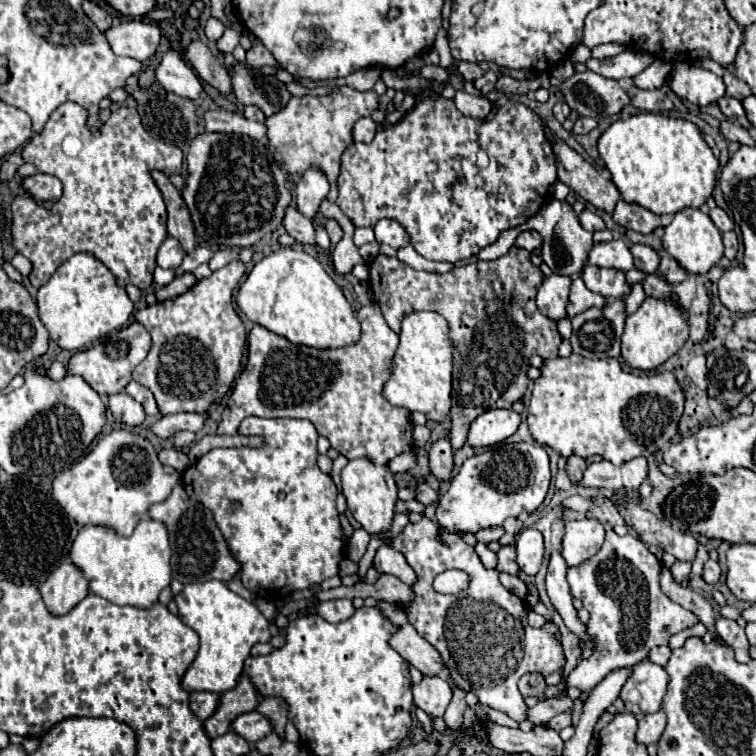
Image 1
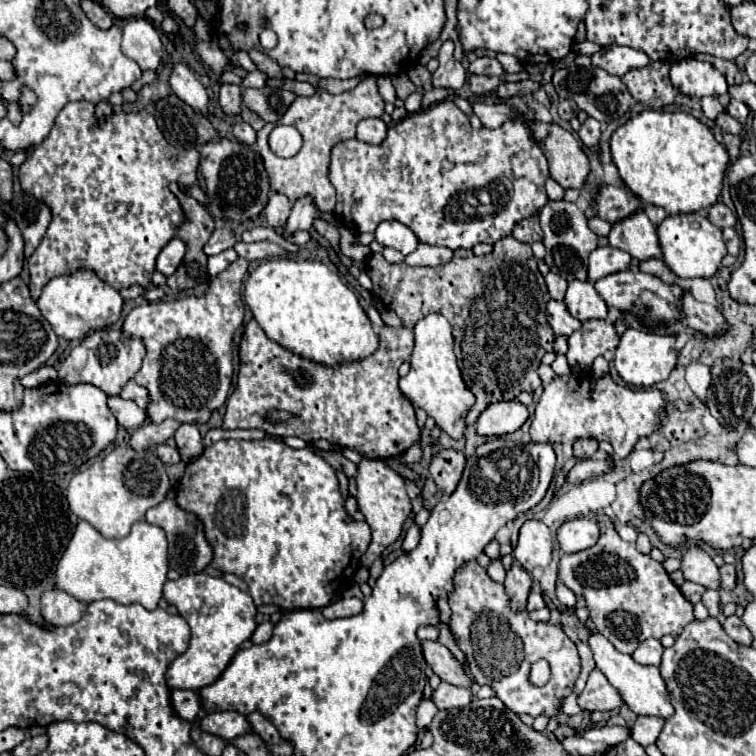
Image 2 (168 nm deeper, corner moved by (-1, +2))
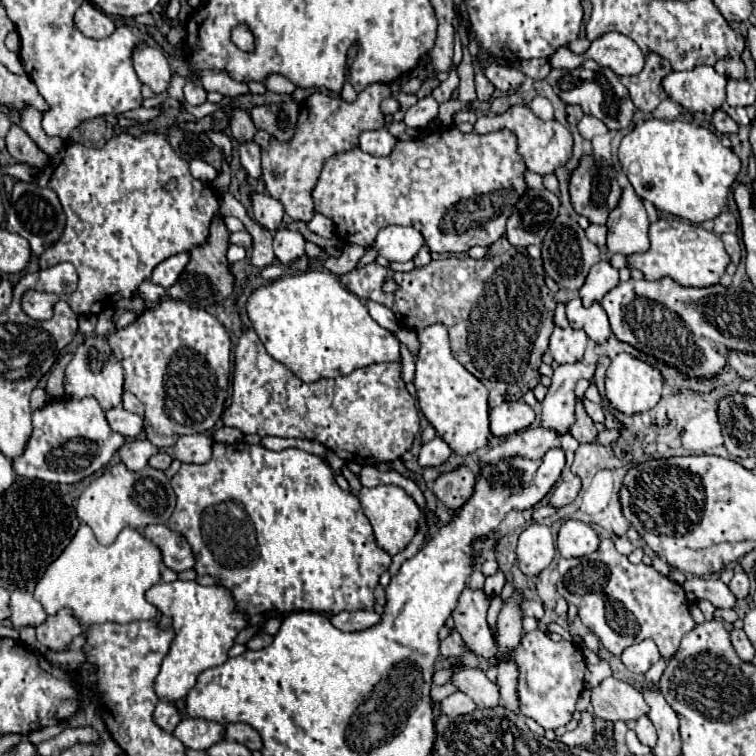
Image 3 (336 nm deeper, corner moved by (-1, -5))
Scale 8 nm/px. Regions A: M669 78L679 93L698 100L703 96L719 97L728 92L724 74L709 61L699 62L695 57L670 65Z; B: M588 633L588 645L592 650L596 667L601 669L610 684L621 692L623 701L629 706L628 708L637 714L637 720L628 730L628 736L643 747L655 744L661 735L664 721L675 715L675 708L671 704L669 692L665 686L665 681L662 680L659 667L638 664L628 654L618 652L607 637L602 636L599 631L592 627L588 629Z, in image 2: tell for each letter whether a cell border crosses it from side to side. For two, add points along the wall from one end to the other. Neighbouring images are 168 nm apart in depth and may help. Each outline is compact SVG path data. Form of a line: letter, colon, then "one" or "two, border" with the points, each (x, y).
A: one
B: two, border (637, 715), (655, 715), (663, 721)

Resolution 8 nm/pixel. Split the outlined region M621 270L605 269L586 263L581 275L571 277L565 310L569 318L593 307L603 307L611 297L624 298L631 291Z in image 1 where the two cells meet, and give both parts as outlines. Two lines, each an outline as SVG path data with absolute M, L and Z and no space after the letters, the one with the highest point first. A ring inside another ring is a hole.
M586 263L581 271L582 281L592 290L607 298L624 298L631 291L631 286L626 283L625 273L621 270L605 269Z
M573 275L571 279L568 303L565 307L569 318L573 318L576 314L580 314L580 312L584 312L588 308L601 308L606 305L608 298L589 290L582 281L581 275Z

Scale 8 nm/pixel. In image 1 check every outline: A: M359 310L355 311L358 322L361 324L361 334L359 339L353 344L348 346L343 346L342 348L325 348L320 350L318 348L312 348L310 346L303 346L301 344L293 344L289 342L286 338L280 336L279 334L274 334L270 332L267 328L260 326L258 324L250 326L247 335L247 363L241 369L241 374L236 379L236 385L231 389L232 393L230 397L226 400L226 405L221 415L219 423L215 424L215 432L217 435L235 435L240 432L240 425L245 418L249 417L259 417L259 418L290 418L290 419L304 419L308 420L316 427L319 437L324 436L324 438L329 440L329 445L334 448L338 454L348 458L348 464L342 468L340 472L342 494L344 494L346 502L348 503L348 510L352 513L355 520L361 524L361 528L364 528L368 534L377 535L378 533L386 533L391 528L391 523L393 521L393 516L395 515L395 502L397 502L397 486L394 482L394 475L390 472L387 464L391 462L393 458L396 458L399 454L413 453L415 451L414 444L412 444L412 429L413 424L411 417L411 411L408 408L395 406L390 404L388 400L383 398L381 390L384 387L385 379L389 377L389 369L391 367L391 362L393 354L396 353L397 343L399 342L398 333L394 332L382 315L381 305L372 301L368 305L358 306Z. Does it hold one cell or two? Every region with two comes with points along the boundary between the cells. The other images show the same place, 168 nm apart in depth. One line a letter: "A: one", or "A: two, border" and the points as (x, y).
A: two, border (349, 459), (367, 456), (376, 463), (386, 465)

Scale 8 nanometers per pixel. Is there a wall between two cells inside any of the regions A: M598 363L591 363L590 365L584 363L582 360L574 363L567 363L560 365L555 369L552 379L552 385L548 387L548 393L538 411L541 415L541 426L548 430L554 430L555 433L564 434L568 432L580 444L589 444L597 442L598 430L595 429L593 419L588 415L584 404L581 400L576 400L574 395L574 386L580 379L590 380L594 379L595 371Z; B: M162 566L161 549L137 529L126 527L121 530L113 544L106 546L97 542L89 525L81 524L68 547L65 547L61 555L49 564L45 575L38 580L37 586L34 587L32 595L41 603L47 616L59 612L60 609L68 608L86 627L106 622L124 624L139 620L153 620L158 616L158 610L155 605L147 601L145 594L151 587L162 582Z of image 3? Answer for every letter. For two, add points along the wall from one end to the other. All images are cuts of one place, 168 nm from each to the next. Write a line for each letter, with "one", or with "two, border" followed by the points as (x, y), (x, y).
A: two, border (576, 400), (575, 420), (568, 431)
B: one

